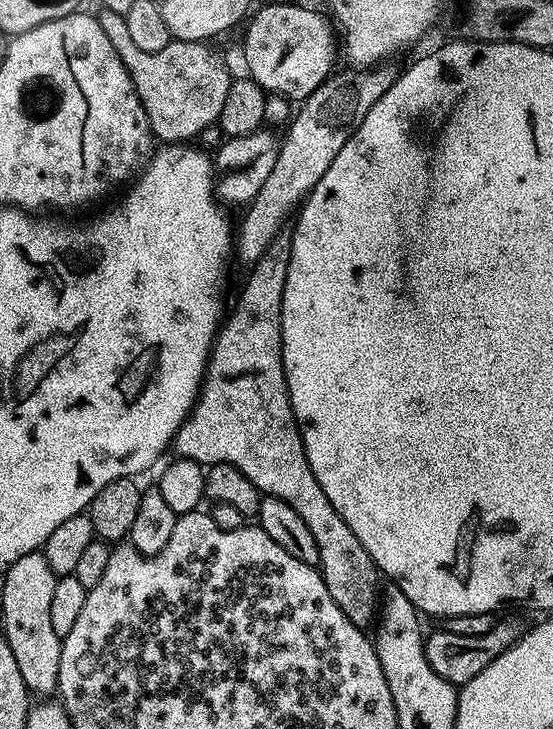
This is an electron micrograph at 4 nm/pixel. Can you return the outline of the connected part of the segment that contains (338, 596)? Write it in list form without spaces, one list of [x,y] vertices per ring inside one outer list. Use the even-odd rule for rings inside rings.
[[[281,230],[266,247],[264,256],[247,269],[248,278],[244,282],[244,289],[241,290],[236,305],[233,308],[231,305],[222,327],[217,331],[216,342],[208,358],[208,370],[204,373],[192,415],[176,431],[174,452],[176,448],[175,455],[179,459],[193,460],[205,466],[234,466],[242,470],[242,474],[246,474],[246,478],[250,478],[250,482],[254,482],[254,486],[264,496],[290,502],[290,507],[302,517],[302,522],[306,522],[310,534],[314,534],[314,542],[318,542],[318,571],[326,582],[326,590],[330,590],[330,598],[334,598],[338,610],[342,610],[342,614],[350,618],[354,626],[367,629],[378,616],[378,605],[382,600],[382,573],[370,558],[366,546],[358,542],[358,534],[354,534],[354,530],[346,526],[342,514],[338,514],[338,510],[330,506],[326,490],[318,486],[318,478],[314,478],[314,470],[310,470],[310,462],[306,458],[300,423],[296,421],[286,386],[282,358],[282,294],[286,290],[286,270],[291,249],[291,231]]]

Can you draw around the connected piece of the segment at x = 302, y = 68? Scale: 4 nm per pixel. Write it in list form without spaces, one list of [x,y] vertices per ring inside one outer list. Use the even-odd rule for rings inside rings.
[[[268,4],[265,8],[258,8],[251,13],[247,21],[248,33],[244,36],[247,75],[265,93],[281,92],[296,102],[303,102],[335,69],[336,52],[338,56],[335,27],[327,19],[324,21],[314,9],[299,8],[296,4]]]

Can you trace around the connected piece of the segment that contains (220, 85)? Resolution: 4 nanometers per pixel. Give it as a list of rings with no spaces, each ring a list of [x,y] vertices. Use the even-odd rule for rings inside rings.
[[[104,8],[101,13],[98,19],[102,34],[110,38],[110,46],[114,46],[118,58],[122,58],[122,66],[126,66],[130,82],[134,82],[134,90],[142,102],[142,110],[146,110],[148,124],[157,141],[164,144],[192,142],[199,132],[219,121],[234,79],[222,53],[215,52],[211,43],[202,40],[175,38],[157,52],[141,50],[126,27],[123,12]]]

